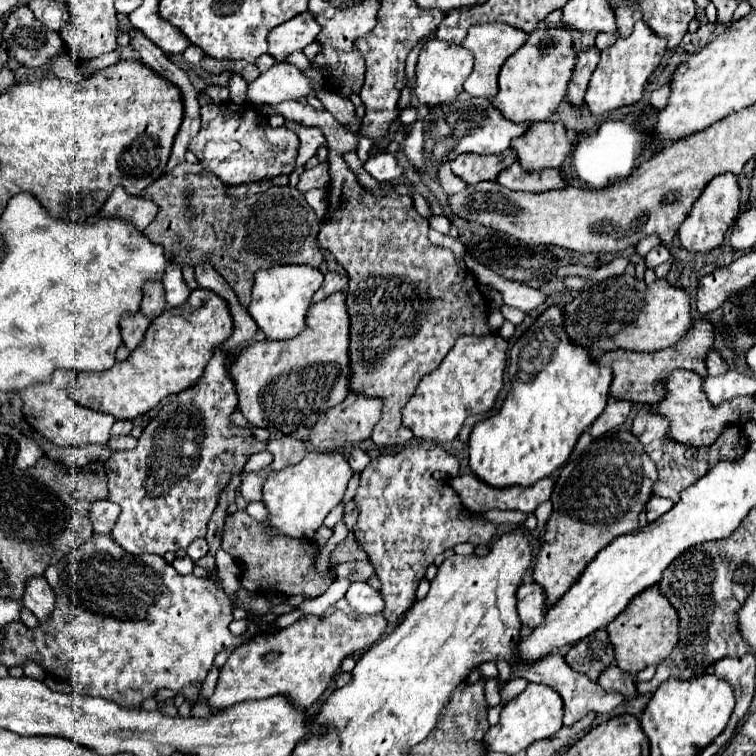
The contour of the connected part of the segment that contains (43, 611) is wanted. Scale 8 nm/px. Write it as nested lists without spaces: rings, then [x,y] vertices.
[[[35,577],[35,579],[27,581],[25,593],[23,593],[23,605],[39,621],[47,621],[51,617],[51,611],[55,609],[55,603],[57,603],[55,591],[45,581],[45,577]]]

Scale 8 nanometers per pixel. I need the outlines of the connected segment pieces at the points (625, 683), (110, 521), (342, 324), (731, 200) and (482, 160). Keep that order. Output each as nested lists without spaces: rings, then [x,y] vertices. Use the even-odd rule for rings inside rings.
[[[611,665],[611,667],[607,667],[607,671],[603,671],[603,675],[599,677],[599,685],[605,691],[621,693],[625,697],[625,701],[631,701],[637,697],[635,679],[627,671],[621,671],[617,665]]]
[[[107,499],[105,501],[97,501],[91,507],[91,521],[93,521],[95,533],[109,535],[111,529],[113,529],[113,525],[119,519],[119,513],[121,513],[121,509],[115,503],[109,503]]]
[[[339,291],[329,295],[323,301],[311,305],[307,311],[307,329],[303,335],[297,335],[289,341],[257,341],[245,347],[235,361],[233,379],[239,395],[239,409],[247,417],[247,421],[255,427],[265,427],[269,431],[277,431],[283,435],[291,435],[301,427],[313,427],[317,417],[339,405],[351,387],[351,357],[349,357],[349,335],[351,335],[351,321],[345,305],[347,293]]]
[[[721,173],[721,175],[713,177],[705,185],[705,189],[701,191],[701,195],[693,203],[689,215],[685,217],[683,225],[677,231],[677,237],[679,237],[681,245],[687,251],[711,251],[711,249],[719,247],[725,239],[727,229],[737,219],[739,205],[741,205],[741,189],[739,189],[737,177],[733,173]]]
[[[505,149],[497,155],[475,155],[475,153],[463,153],[451,161],[451,169],[457,177],[465,179],[467,183],[481,183],[481,181],[493,181],[497,175],[513,165],[517,161],[517,153]]]

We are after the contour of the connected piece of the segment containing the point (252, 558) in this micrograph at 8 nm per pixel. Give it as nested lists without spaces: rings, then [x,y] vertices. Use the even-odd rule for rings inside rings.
[[[235,511],[225,521],[223,531],[223,551],[239,559],[243,567],[241,585],[247,591],[277,591],[283,595],[305,595],[309,599],[319,597],[333,581],[333,573],[327,577],[321,575],[313,567],[313,559],[317,555],[317,545],[307,539],[293,539],[283,533],[271,535],[271,527],[267,523],[255,521],[247,511]]]

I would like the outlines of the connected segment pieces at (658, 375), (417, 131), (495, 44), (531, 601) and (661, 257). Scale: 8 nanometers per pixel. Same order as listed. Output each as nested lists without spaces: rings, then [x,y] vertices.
[[[701,319],[701,321],[695,321],[693,329],[675,347],[655,351],[655,353],[637,353],[637,351],[627,351],[627,349],[615,349],[615,351],[607,351],[607,353],[599,355],[597,361],[603,365],[609,363],[613,367],[613,383],[611,383],[613,397],[629,399],[633,403],[659,403],[667,395],[665,379],[673,369],[677,369],[677,367],[691,369],[691,371],[699,373],[701,377],[707,377],[705,355],[713,349],[713,341],[715,341],[715,327],[709,321]]]
[[[419,119],[411,129],[409,129],[409,135],[405,137],[405,143],[403,143],[403,151],[405,155],[409,157],[409,161],[417,167],[417,159],[421,157],[423,161],[423,137],[425,137],[425,131],[423,131],[423,119]]]
[[[485,23],[479,27],[471,27],[471,31],[467,31],[467,37],[463,39],[463,47],[469,49],[475,57],[475,67],[471,71],[471,75],[465,79],[465,91],[473,97],[495,97],[499,87],[497,87],[497,75],[505,63],[505,59],[509,55],[513,55],[525,41],[527,41],[527,33],[521,29],[515,29],[511,25],[505,23]]]
[[[531,581],[519,587],[517,591],[517,611],[523,625],[535,629],[545,621],[545,615],[549,611],[545,591],[539,583]]]
[[[657,245],[655,249],[651,249],[649,253],[647,253],[647,267],[651,267],[651,269],[655,269],[657,265],[661,265],[661,263],[665,263],[667,259],[671,257],[671,253],[669,253],[669,249],[665,247],[665,245]]]

